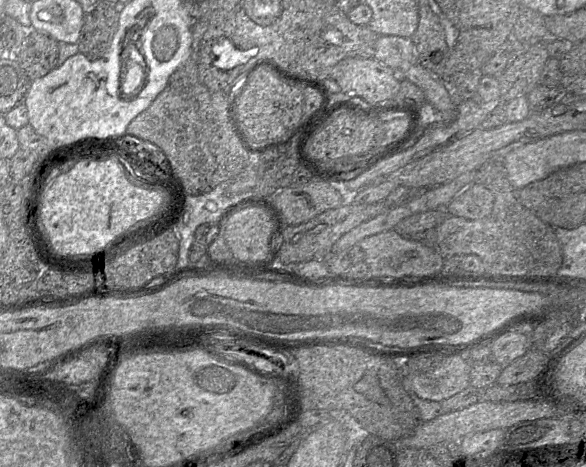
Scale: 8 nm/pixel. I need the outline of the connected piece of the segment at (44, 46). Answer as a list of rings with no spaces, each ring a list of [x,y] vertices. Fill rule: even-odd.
[[[29,29],[23,40],[17,62],[25,73],[35,80],[48,74],[57,66],[59,42],[46,33]]]

